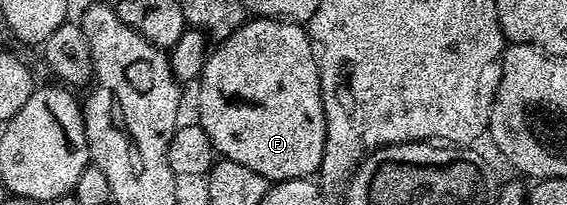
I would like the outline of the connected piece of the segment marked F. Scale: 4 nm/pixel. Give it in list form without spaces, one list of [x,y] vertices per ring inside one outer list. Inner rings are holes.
[[[255,16],[244,21],[242,26],[237,27],[234,32],[227,38],[222,39],[216,46],[219,47],[216,50],[214,47],[207,54],[207,63],[203,65],[203,70],[197,79],[197,87],[199,86],[199,118],[197,118],[197,125],[205,132],[205,136],[209,136],[216,155],[229,162],[245,164],[245,168],[253,168],[253,172],[265,176],[268,183],[271,184],[293,180],[294,178],[311,178],[318,171],[323,159],[327,125],[325,124],[325,112],[323,111],[323,89],[319,79],[317,60],[315,59],[316,49],[311,45],[311,37],[307,34],[306,29],[298,22]]]

